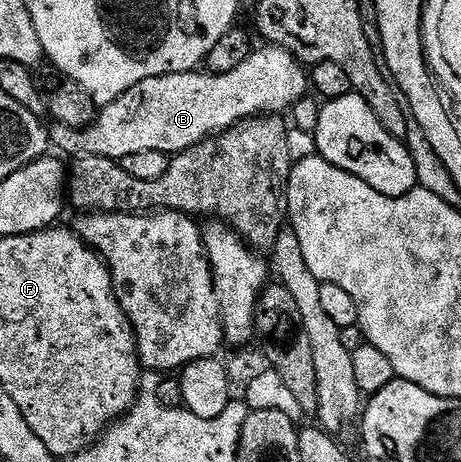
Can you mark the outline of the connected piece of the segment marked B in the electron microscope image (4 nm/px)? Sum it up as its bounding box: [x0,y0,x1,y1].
[49,46,307,162]

